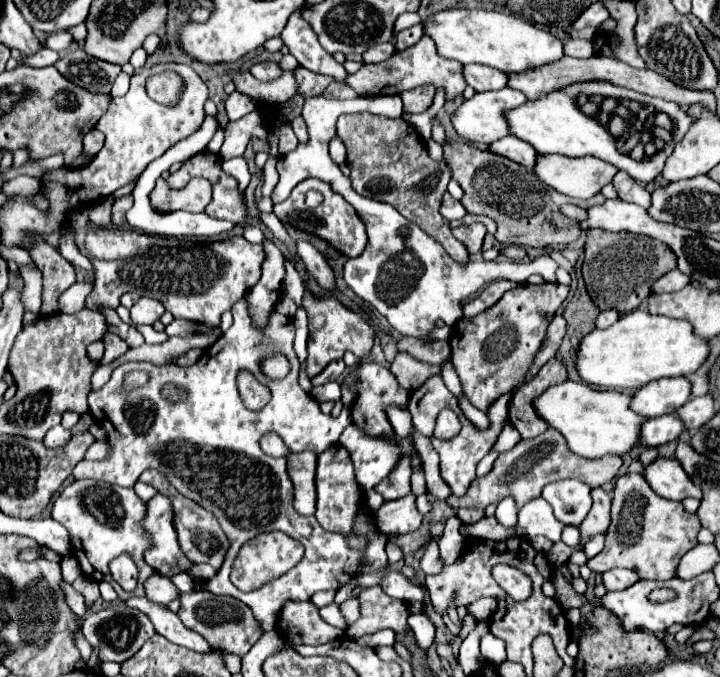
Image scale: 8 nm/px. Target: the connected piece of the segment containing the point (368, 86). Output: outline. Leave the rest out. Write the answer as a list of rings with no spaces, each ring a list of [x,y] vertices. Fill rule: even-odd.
[[[422,36],[418,44],[406,48],[402,52],[394,52],[388,60],[384,60],[380,64],[364,64],[356,74],[348,74],[344,82],[350,88],[354,88],[360,96],[394,96],[394,94],[402,94],[402,92],[418,88],[418,86],[434,84],[436,88],[442,88],[446,92],[448,102],[458,98],[466,88],[464,76],[462,76],[462,64],[456,60],[444,60],[442,56],[438,56],[438,52],[436,52],[432,40],[428,40],[428,36]]]

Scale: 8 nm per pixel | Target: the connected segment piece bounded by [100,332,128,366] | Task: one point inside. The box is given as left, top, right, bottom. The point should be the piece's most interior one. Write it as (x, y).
(115, 347)

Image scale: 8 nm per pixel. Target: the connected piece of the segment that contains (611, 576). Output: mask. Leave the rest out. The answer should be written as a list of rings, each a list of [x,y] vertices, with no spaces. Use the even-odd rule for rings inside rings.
[[[614,568],[602,574],[602,582],[606,590],[624,590],[632,584],[636,584],[640,578],[634,570],[624,570],[624,568]]]

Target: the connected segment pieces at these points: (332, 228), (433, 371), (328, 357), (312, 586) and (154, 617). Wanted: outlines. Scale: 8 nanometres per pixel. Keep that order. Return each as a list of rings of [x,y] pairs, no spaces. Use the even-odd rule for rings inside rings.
[[[306,178],[304,182],[300,182],[300,184],[292,190],[292,194],[290,194],[284,202],[274,204],[274,210],[272,210],[272,212],[278,216],[278,220],[280,220],[282,224],[288,224],[288,226],[294,226],[296,230],[302,230],[302,232],[308,232],[308,234],[318,236],[320,240],[328,242],[332,248],[336,248],[336,250],[338,250],[342,256],[346,256],[346,258],[356,258],[356,256],[360,256],[360,252],[362,252],[364,246],[366,246],[364,222],[360,220],[360,216],[356,214],[356,210],[354,210],[340,194],[332,192],[332,188],[330,188],[326,182],[322,182],[322,180]],[[310,190],[318,190],[318,192],[324,196],[322,204],[318,204],[316,208],[310,208],[310,206],[306,206],[306,202],[304,202],[306,192],[310,192]]]
[[[398,352],[396,354],[396,358],[394,358],[392,366],[390,366],[390,372],[396,376],[396,380],[408,392],[416,390],[426,380],[426,376],[441,375],[440,366],[418,362],[408,352]]]
[[[304,296],[304,306],[308,312],[308,358],[306,358],[306,374],[308,378],[314,378],[318,372],[322,372],[332,360],[338,360],[344,356],[346,350],[354,352],[356,356],[364,356],[370,352],[374,342],[372,328],[354,312],[344,308],[334,298],[316,298],[316,296]]]
[[[244,300],[236,302],[231,313],[234,321],[230,330],[224,332],[218,338],[218,342],[210,346],[196,364],[186,366],[184,372],[178,372],[176,366],[156,368],[152,364],[122,364],[114,368],[108,384],[88,396],[90,414],[106,430],[110,454],[104,460],[78,462],[74,466],[72,476],[76,480],[92,478],[118,486],[134,486],[144,470],[154,468],[162,472],[182,496],[194,500],[196,504],[212,512],[220,522],[220,528],[224,530],[230,548],[216,576],[206,580],[206,590],[212,594],[228,594],[244,602],[254,612],[254,618],[258,620],[262,632],[274,630],[276,614],[282,608],[284,600],[310,600],[314,592],[324,592],[324,590],[338,592],[356,576],[372,574],[376,570],[382,570],[380,588],[388,596],[406,602],[416,600],[424,604],[426,594],[420,584],[408,580],[400,572],[390,572],[388,558],[384,552],[388,540],[382,532],[378,532],[370,524],[368,518],[370,508],[366,504],[358,508],[352,530],[356,532],[358,538],[366,540],[364,548],[348,546],[342,534],[324,532],[314,516],[304,518],[292,508],[292,482],[286,474],[286,456],[274,458],[264,454],[260,448],[260,438],[268,432],[276,432],[284,440],[290,452],[312,450],[314,454],[320,454],[328,446],[336,444],[340,432],[352,422],[350,408],[344,408],[338,418],[326,416],[320,412],[318,402],[300,388],[298,384],[300,360],[292,348],[295,331],[291,330],[295,330],[295,326],[288,316],[274,312],[272,324],[268,326],[268,332],[264,332],[262,338],[260,332],[252,332]],[[266,350],[284,352],[292,364],[292,372],[284,380],[278,382],[268,380],[272,398],[260,412],[252,412],[244,406],[238,394],[236,378],[238,372],[246,370],[266,386],[264,382],[266,376],[260,376],[258,370],[258,362],[260,358],[264,358]],[[132,370],[144,370],[148,372],[150,378],[140,388],[124,390],[122,388],[124,378]],[[166,384],[182,388],[186,392],[186,400],[182,402],[164,400],[162,388]],[[272,530],[282,530],[294,540],[304,544],[306,554],[302,562],[254,592],[248,594],[240,592],[230,582],[230,568],[242,542],[260,532],[272,532]]]
[[[132,596],[126,600],[126,604],[130,608],[136,608],[136,610],[142,610],[154,624],[156,632],[162,634],[164,638],[168,638],[170,642],[178,644],[178,646],[184,646],[184,648],[190,648],[190,650],[196,650],[196,652],[208,652],[212,650],[208,646],[208,642],[202,640],[200,634],[188,630],[176,612],[172,612],[166,604],[158,604],[158,602],[150,602],[146,596]]]

